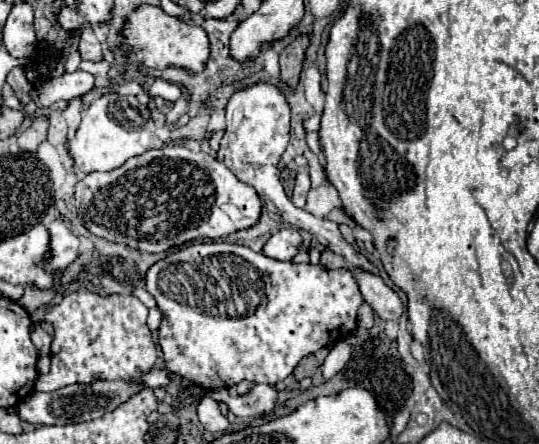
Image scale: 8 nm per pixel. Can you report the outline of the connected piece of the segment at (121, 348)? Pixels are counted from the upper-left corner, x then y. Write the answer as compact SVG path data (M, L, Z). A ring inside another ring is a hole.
M77 289L57 305L37 307L30 316L33 323L49 321L55 329L51 371L37 379L37 391L49 393L95 379L129 379L155 365L157 347L147 327L147 307L133 295L99 295L89 289Z

